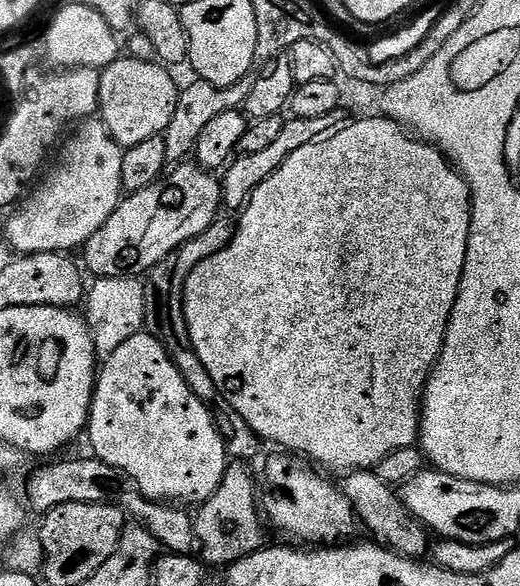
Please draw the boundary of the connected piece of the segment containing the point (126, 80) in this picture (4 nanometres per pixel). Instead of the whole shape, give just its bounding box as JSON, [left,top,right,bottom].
[97,55,179,147]

